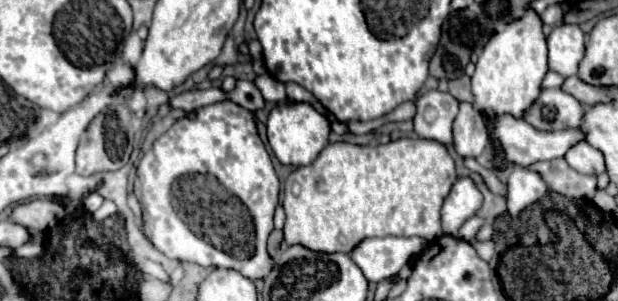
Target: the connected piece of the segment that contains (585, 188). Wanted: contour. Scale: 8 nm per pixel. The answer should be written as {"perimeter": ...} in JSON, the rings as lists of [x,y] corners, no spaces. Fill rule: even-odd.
{"perimeter":[[[555,158],[549,162],[535,162],[533,166],[527,168],[541,174],[547,186],[557,194],[569,198],[593,198],[595,194],[597,178],[589,174],[579,174],[563,158]]]}

